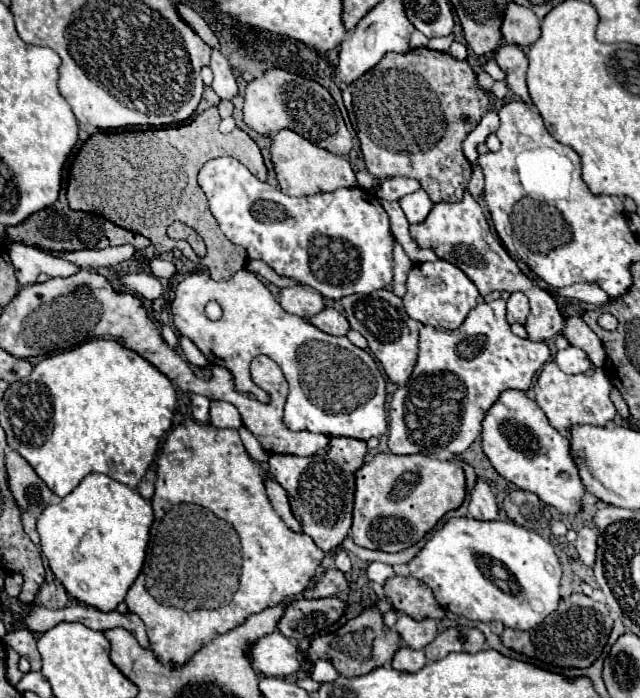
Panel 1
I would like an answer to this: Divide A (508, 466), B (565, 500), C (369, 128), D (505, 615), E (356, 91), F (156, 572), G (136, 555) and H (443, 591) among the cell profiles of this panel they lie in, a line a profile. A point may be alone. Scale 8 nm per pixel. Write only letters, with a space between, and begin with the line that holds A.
A B
C E
D H
F
G

